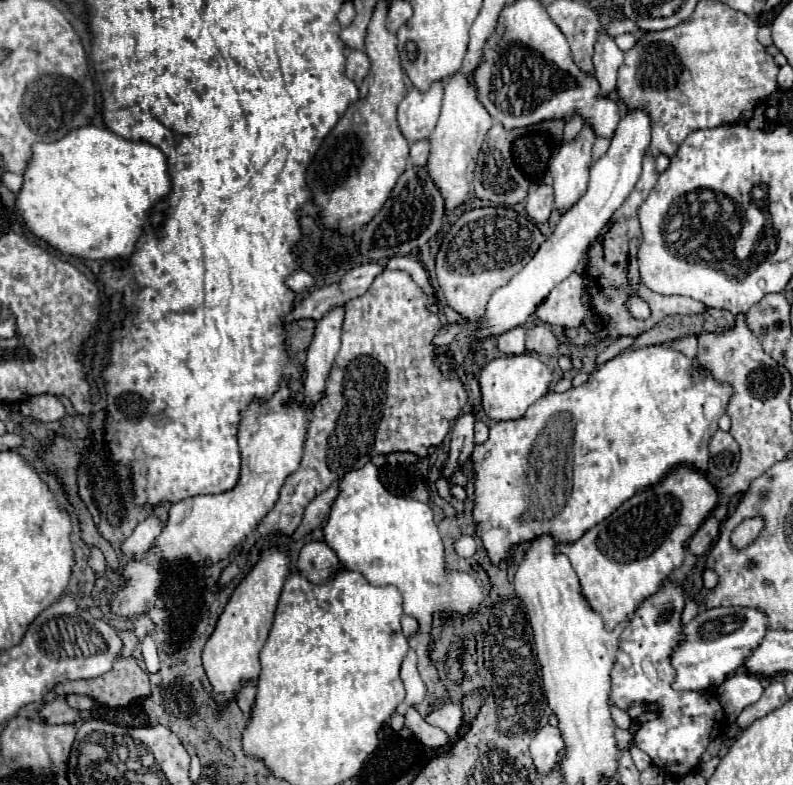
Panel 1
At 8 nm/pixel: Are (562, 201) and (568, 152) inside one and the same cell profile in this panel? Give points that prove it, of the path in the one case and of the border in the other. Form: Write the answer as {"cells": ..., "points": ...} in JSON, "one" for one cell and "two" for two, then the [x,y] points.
{"cells":"one","points":[[569,188]]}

